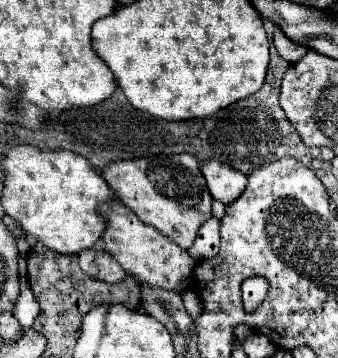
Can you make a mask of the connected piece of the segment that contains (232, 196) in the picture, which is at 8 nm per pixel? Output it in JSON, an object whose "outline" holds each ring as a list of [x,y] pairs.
{"outline":[[[213,160],[213,164],[203,164],[201,172],[209,184],[211,196],[223,204],[237,200],[247,186],[243,172],[237,172],[227,164],[217,164],[217,160]]]}

